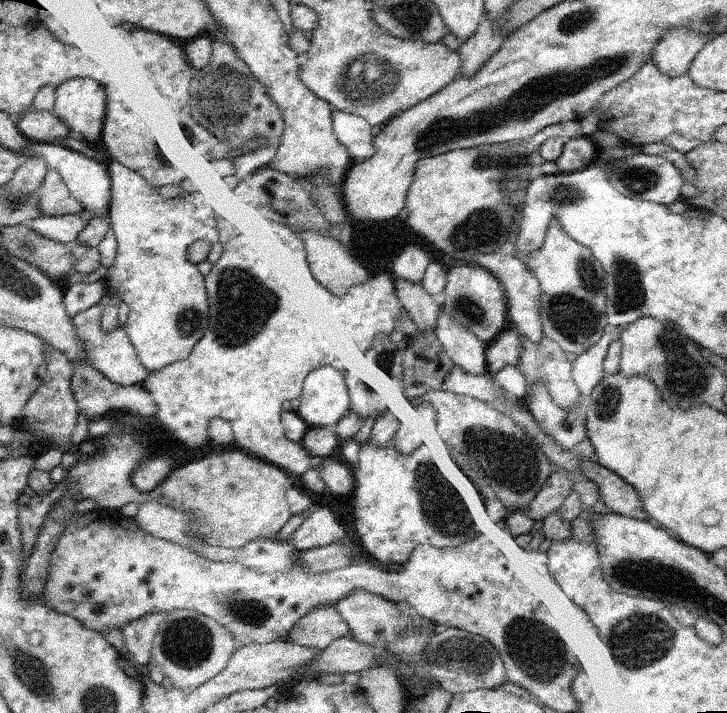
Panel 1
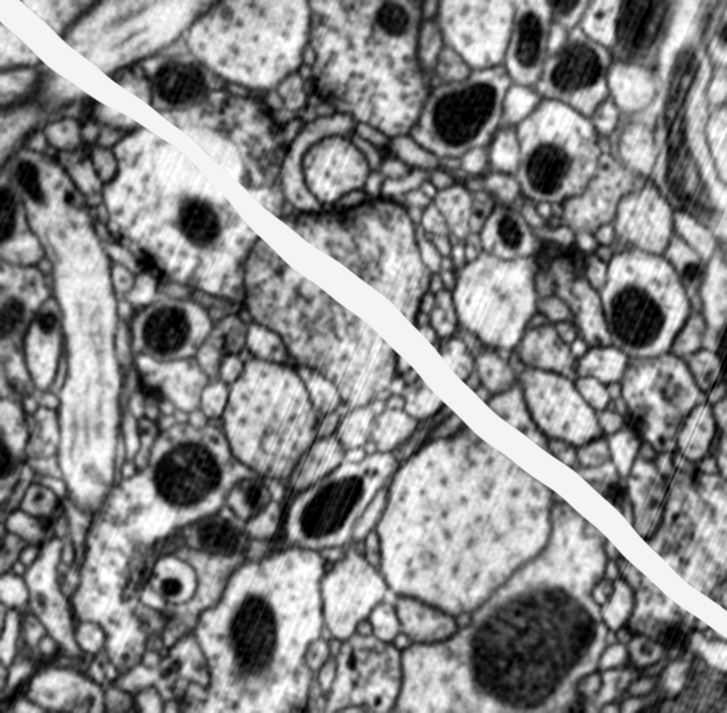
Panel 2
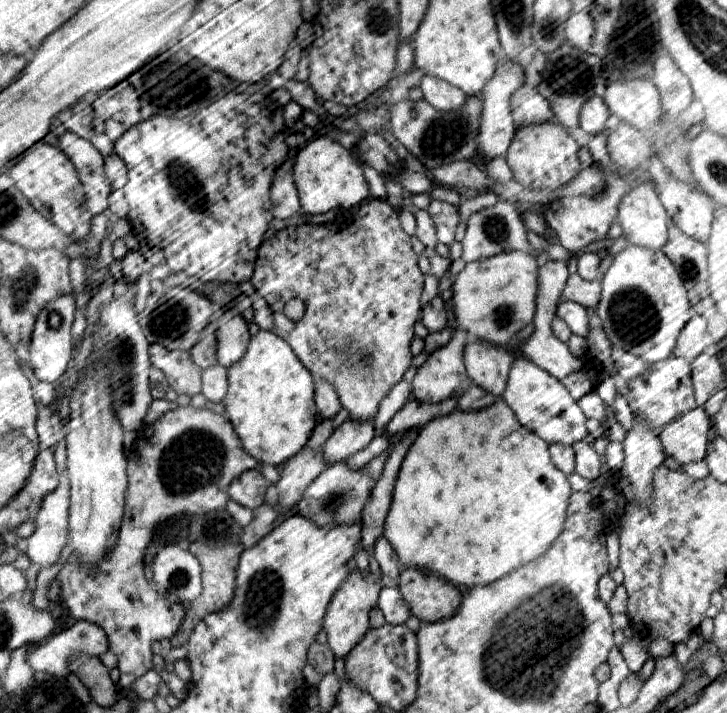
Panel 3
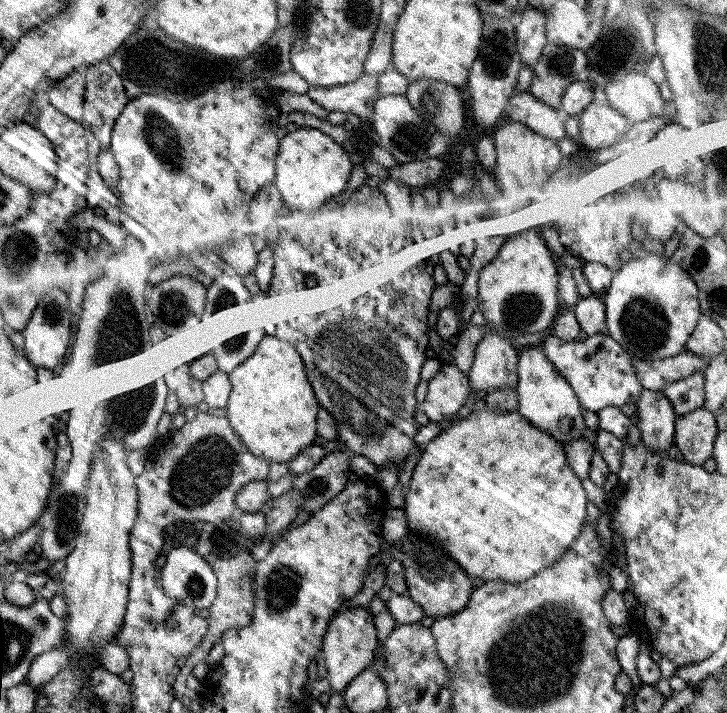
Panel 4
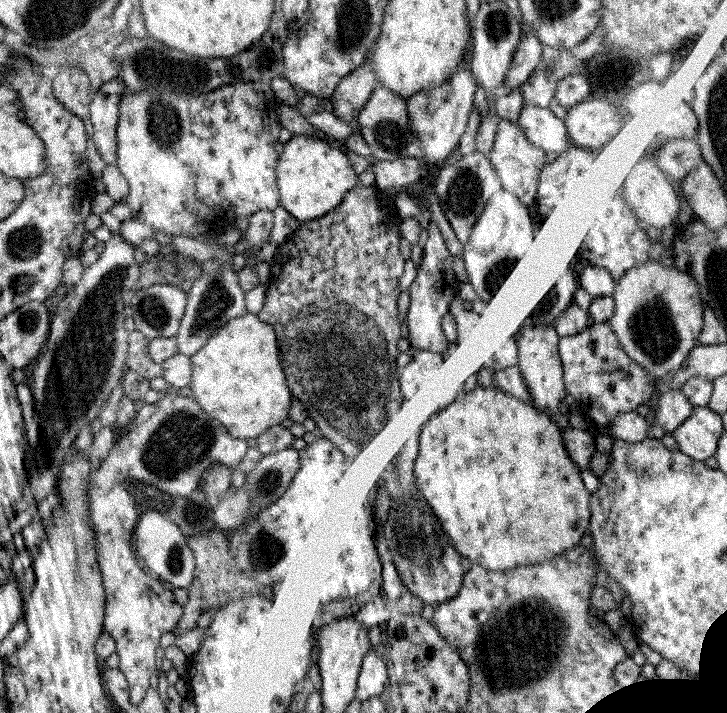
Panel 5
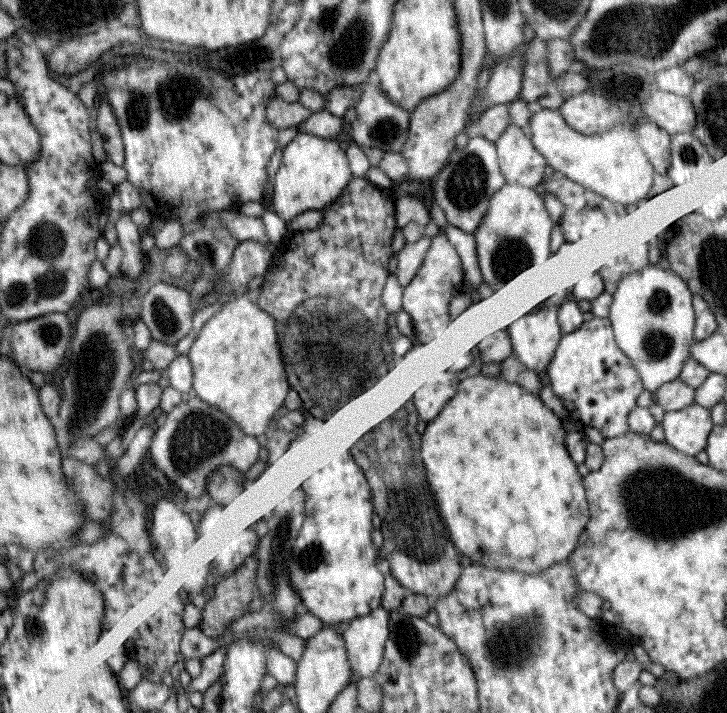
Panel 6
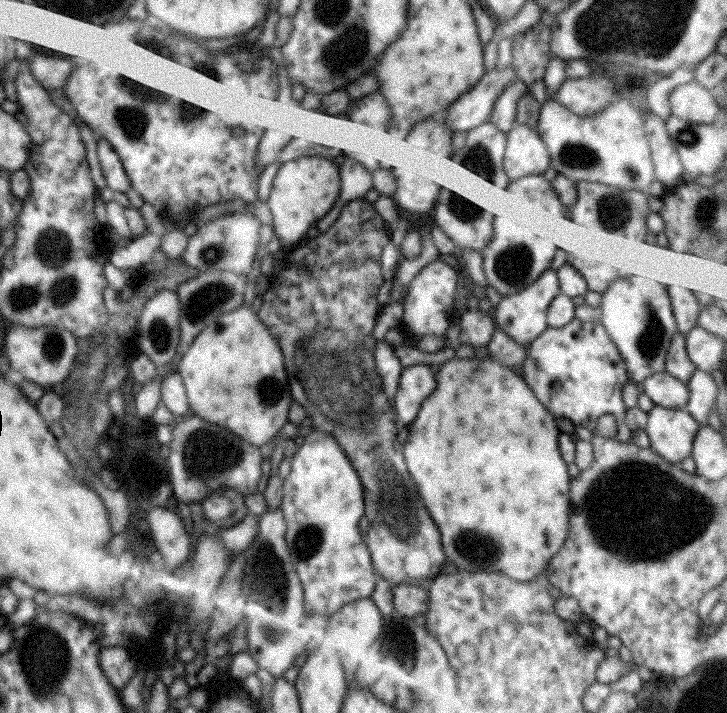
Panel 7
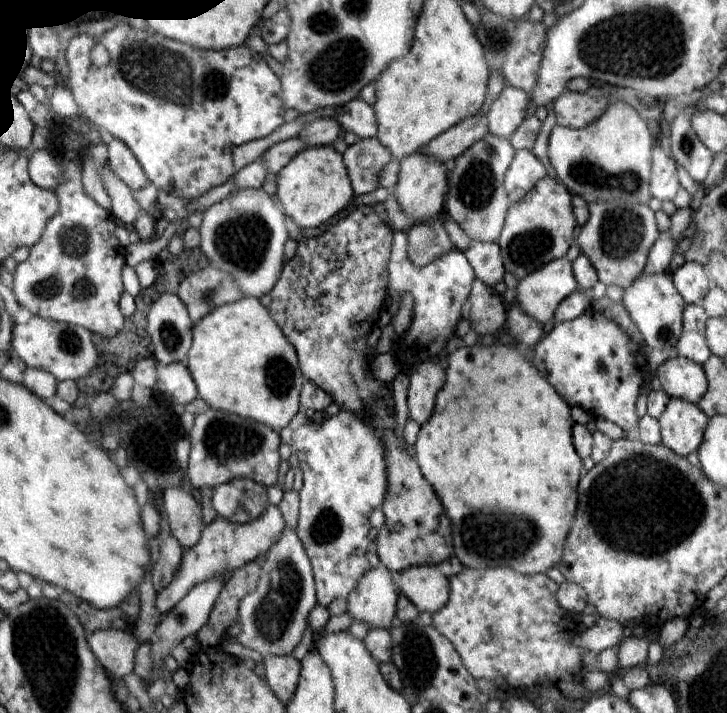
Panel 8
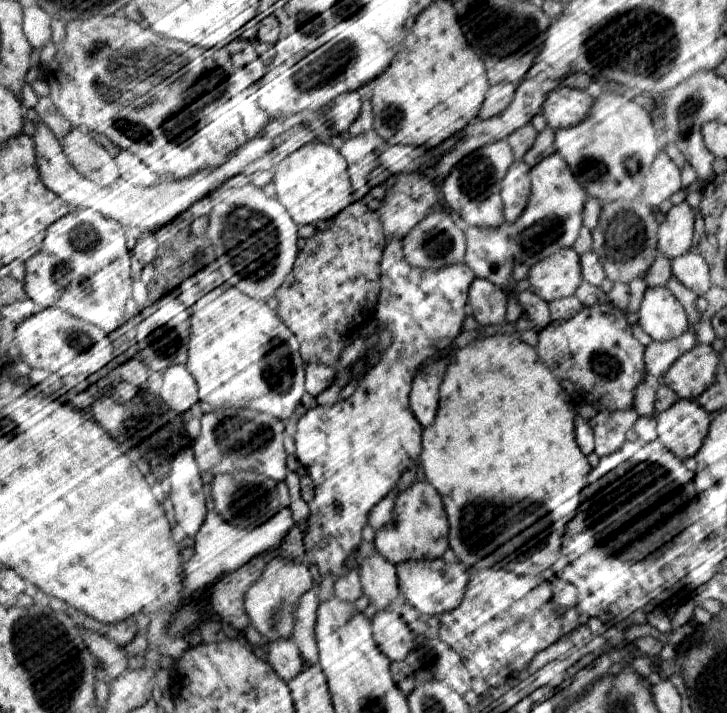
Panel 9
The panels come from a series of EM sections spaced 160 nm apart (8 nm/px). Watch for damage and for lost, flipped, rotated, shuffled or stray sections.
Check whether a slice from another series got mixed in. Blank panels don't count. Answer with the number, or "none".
1

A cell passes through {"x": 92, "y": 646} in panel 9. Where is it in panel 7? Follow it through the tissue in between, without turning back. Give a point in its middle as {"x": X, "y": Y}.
{"x": 121, "y": 666}

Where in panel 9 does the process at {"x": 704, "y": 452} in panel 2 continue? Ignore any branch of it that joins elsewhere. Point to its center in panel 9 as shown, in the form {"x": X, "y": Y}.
{"x": 682, "y": 429}

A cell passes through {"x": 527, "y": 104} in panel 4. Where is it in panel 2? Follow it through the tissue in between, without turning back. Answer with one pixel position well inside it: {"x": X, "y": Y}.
{"x": 519, "y": 103}

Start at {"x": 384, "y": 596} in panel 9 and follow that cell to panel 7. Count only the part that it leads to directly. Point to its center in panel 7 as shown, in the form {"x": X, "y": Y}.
{"x": 358, "y": 624}

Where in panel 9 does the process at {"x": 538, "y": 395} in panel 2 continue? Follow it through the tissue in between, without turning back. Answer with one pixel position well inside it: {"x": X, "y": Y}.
{"x": 560, "y": 275}

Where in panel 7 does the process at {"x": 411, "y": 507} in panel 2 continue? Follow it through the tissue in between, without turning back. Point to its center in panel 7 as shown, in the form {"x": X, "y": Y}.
{"x": 487, "y": 454}

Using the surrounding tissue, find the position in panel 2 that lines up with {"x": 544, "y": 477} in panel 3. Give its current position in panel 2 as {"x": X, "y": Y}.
{"x": 535, "y": 487}

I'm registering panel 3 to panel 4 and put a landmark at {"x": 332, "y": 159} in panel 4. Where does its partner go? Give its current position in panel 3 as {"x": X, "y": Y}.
{"x": 344, "y": 169}

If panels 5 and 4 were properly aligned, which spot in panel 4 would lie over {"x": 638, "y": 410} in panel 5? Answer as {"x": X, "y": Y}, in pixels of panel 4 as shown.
{"x": 634, "y": 407}

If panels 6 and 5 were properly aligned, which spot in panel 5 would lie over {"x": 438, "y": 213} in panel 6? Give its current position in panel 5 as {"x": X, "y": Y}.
{"x": 435, "y": 217}

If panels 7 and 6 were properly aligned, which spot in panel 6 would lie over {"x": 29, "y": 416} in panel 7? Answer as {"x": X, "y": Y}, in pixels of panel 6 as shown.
{"x": 31, "y": 401}

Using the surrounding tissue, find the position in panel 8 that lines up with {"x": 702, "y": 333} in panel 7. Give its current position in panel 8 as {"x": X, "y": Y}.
{"x": 713, "y": 324}

